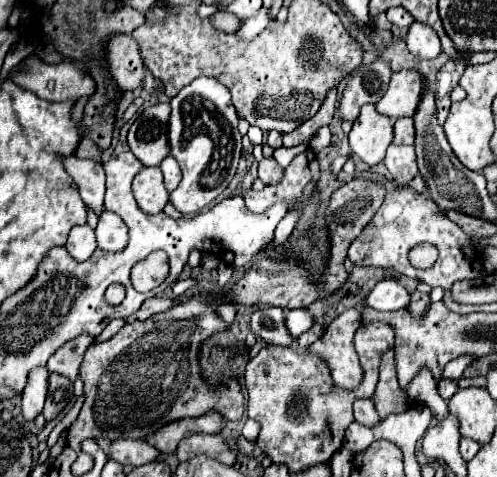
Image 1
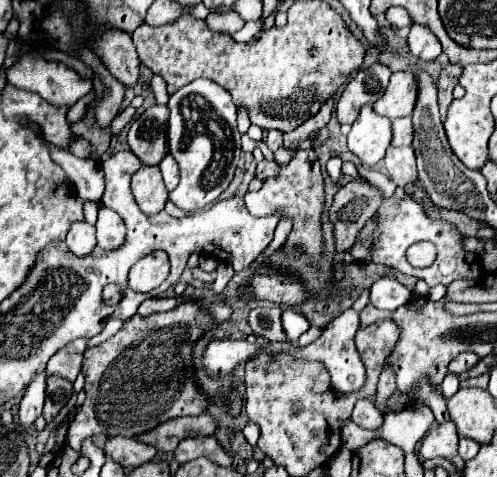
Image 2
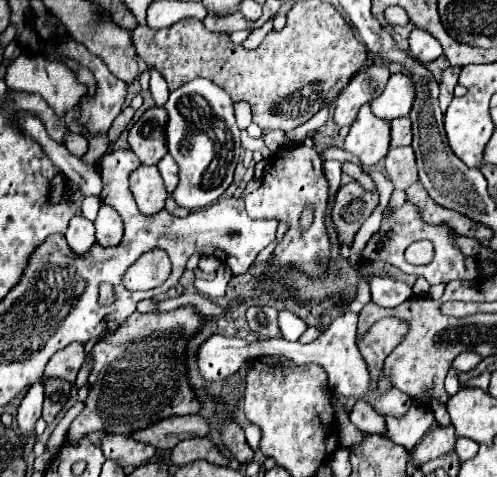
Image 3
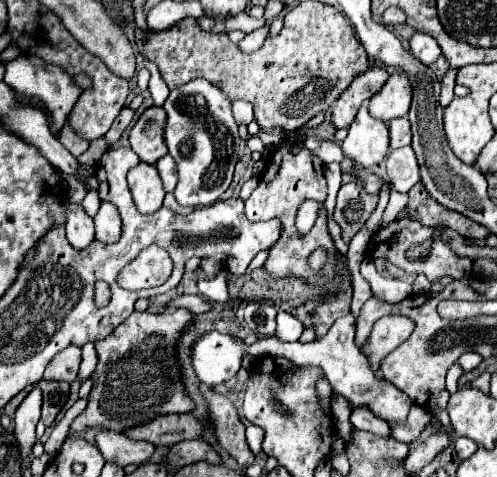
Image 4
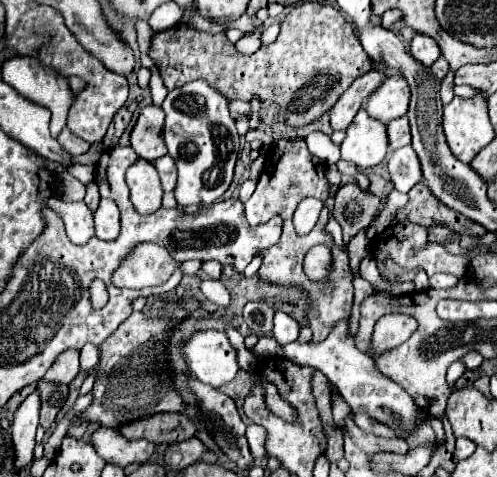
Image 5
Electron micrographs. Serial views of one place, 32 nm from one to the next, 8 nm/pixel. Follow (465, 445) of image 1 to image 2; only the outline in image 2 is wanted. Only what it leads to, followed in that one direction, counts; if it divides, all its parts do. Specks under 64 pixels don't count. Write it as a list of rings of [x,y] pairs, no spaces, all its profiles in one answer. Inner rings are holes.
[[[462,438],[462,440],[460,440],[458,452],[460,452],[462,460],[472,460],[472,458],[478,454],[478,450],[480,450],[480,444],[478,444],[478,442],[474,442],[474,440],[470,440],[470,438]]]

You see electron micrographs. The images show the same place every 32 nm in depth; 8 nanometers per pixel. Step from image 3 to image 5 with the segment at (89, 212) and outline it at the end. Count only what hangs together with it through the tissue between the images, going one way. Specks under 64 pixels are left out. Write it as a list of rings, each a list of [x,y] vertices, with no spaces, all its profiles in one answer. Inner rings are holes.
[[[91,181],[87,184],[87,191],[84,197],[84,202],[87,204],[87,206],[91,209],[92,213],[94,214],[100,202],[99,188],[94,181]]]

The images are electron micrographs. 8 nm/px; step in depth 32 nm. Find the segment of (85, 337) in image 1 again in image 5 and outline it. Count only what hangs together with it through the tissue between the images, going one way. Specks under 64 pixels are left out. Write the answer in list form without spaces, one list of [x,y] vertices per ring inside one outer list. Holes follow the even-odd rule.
[[[70,348],[60,354],[60,360],[56,360],[48,372],[44,374],[44,380],[52,380],[56,384],[70,384],[80,370],[80,352]]]

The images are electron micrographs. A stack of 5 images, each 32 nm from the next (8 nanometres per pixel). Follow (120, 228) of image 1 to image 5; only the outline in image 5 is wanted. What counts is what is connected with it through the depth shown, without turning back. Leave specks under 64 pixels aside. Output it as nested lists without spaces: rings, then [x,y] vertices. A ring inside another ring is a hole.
[[[100,200],[100,206],[94,214],[96,238],[100,240],[116,240],[120,234],[120,210],[112,200]]]

